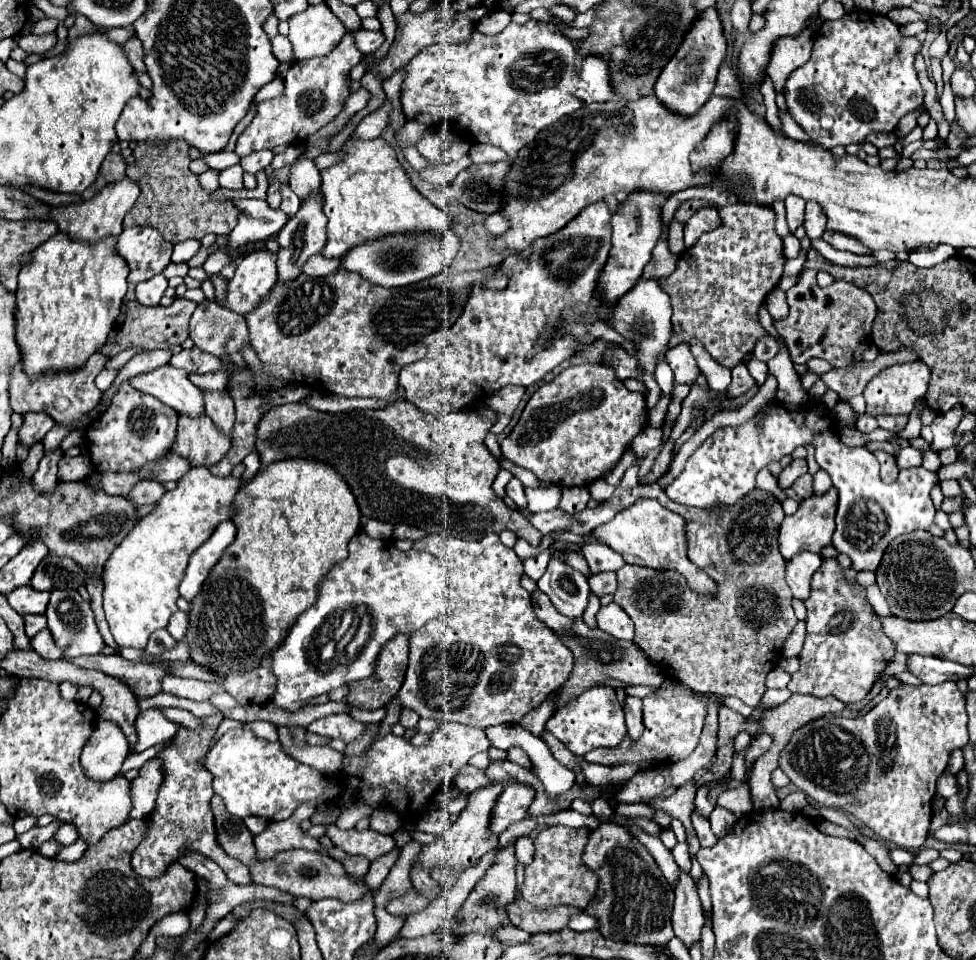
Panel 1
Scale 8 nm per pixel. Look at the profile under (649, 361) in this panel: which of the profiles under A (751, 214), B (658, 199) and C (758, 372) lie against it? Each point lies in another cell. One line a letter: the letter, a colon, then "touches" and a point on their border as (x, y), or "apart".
A: touches (671, 310)
B: touches (627, 292)
C: apart

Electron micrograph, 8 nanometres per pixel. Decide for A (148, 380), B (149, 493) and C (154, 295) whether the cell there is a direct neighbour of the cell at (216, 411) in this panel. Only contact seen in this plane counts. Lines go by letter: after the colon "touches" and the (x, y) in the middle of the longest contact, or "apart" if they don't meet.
A: touches (204, 402)
B: apart
C: apart

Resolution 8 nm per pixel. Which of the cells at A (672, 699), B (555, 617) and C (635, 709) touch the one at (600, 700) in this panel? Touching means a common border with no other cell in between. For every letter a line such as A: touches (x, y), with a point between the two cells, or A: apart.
A: touches (604, 747)
B: touches (576, 695)
C: touches (625, 722)

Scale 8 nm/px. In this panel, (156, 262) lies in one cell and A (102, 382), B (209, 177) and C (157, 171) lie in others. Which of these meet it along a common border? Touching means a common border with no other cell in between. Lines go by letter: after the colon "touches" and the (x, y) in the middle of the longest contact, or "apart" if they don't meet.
A: apart
B: apart
C: touches (154, 228)

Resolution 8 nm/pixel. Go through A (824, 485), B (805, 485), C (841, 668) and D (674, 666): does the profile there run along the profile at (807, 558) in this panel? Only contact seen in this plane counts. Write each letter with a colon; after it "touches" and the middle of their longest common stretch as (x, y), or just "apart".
A: apart
B: apart
C: touches (811, 580)
D: touches (786, 581)

